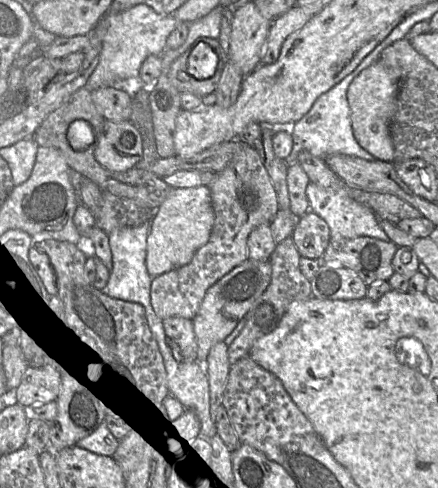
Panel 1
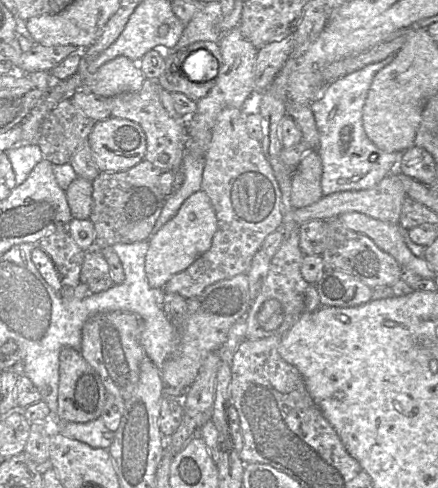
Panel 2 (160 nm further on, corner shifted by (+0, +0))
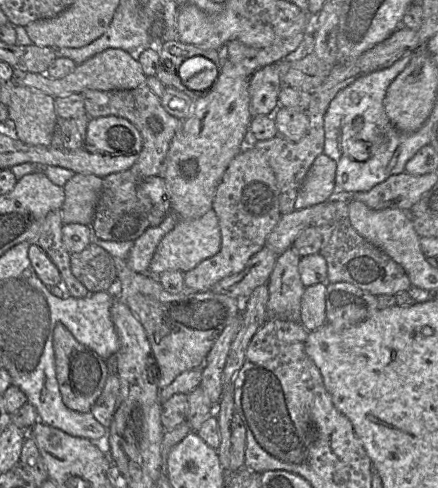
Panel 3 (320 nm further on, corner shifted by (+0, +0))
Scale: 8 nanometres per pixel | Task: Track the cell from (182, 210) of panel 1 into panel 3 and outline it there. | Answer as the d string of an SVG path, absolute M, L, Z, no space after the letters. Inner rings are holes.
M210 209L196 219L182 219L158 244L149 266L149 274L157 277L164 271L186 272L202 260L215 255L220 248L220 232L215 212Z

